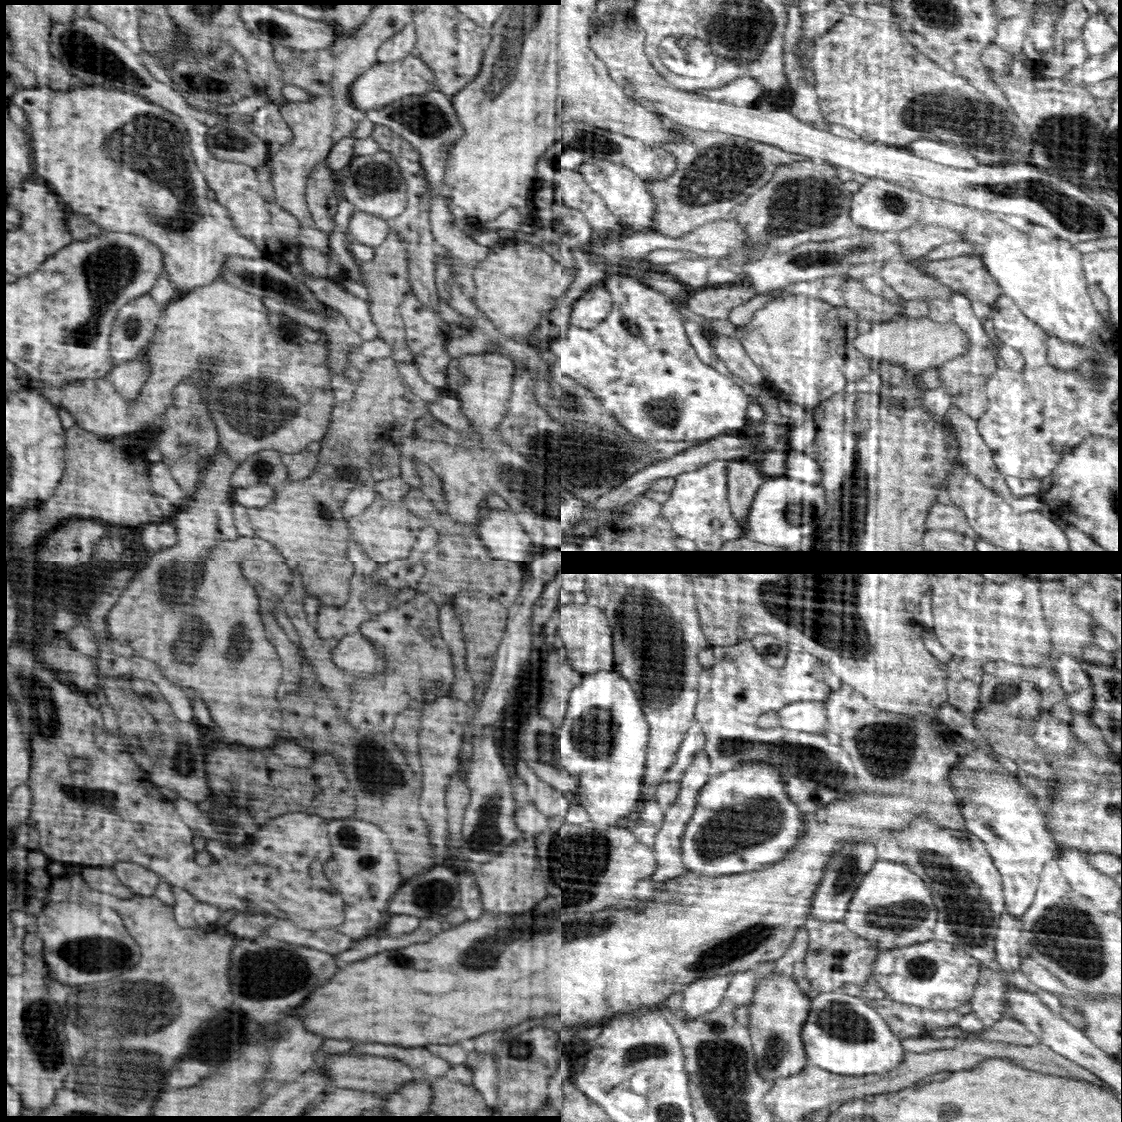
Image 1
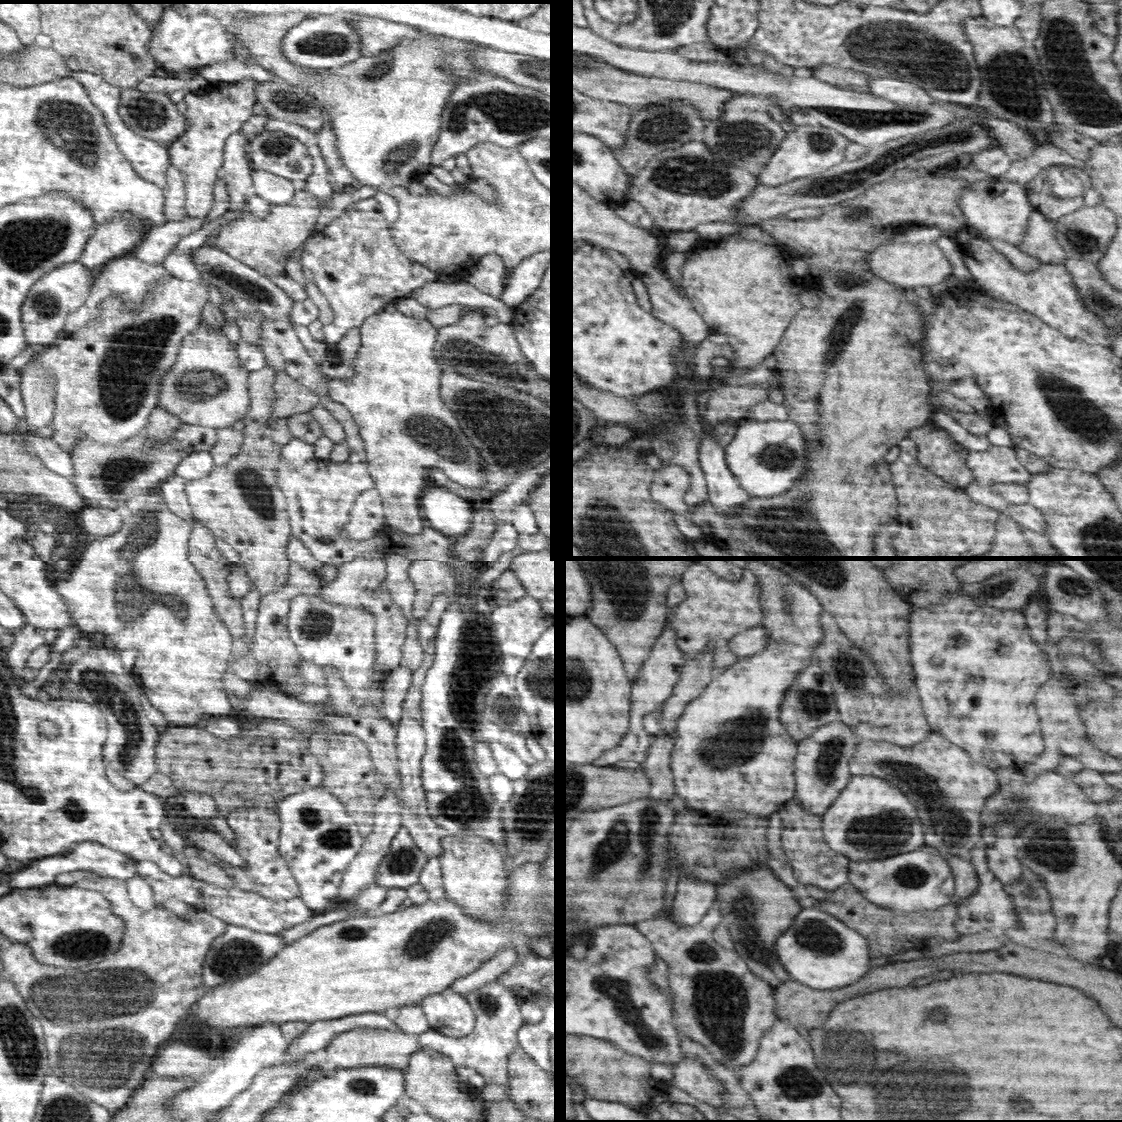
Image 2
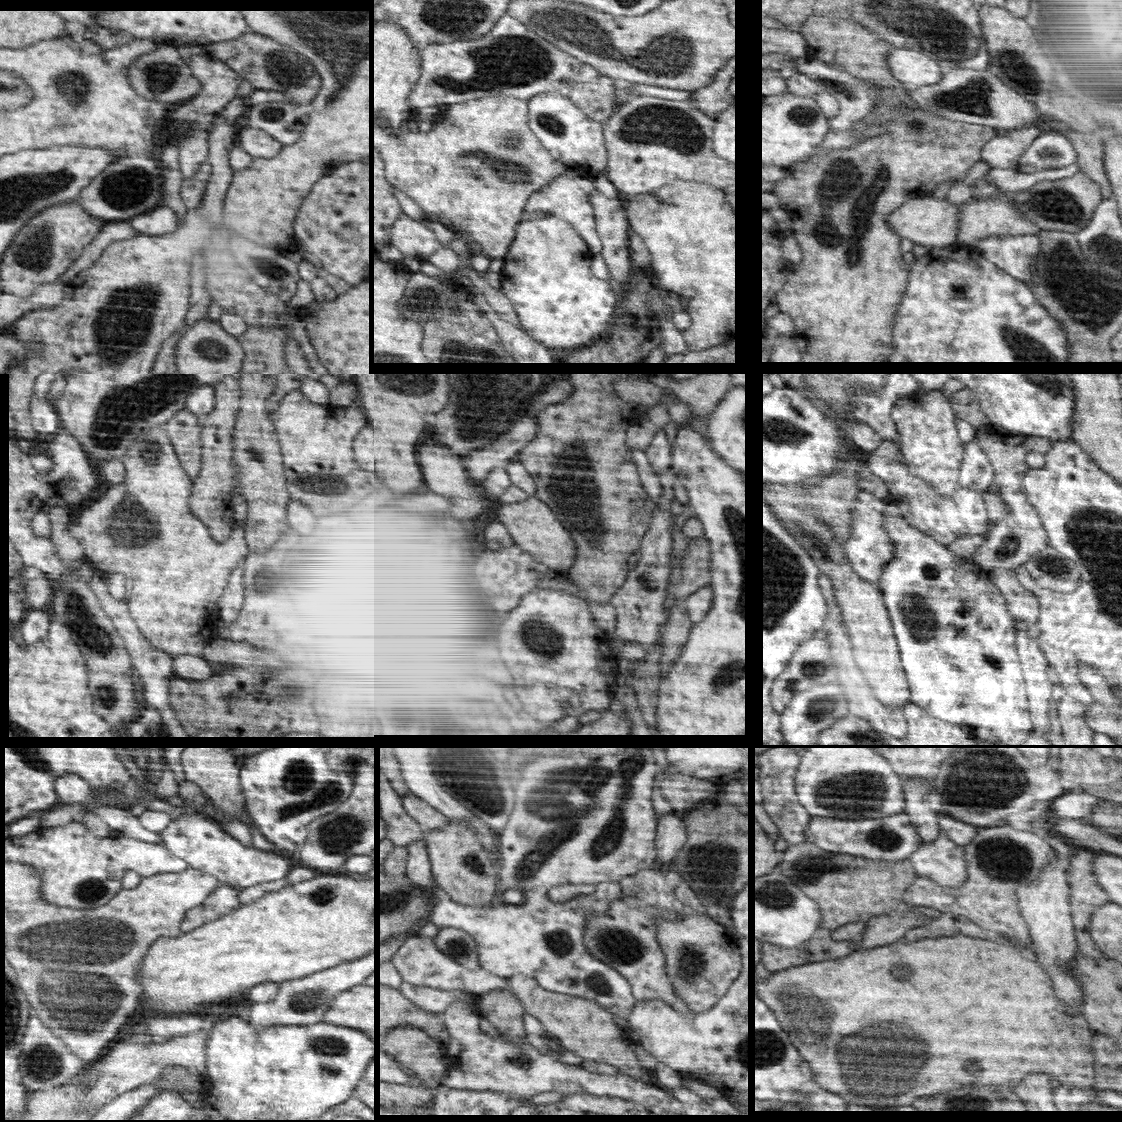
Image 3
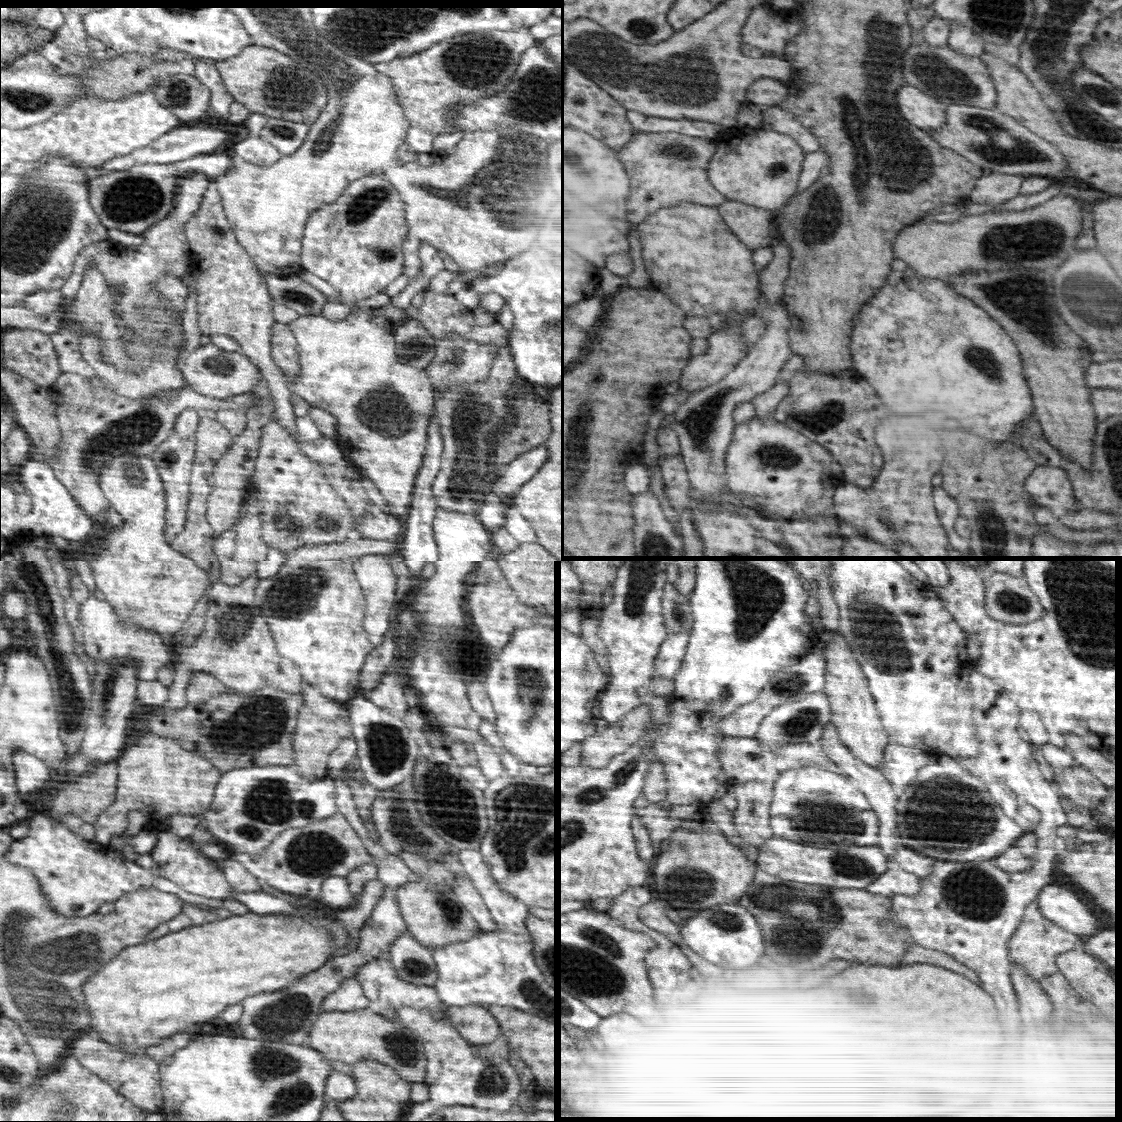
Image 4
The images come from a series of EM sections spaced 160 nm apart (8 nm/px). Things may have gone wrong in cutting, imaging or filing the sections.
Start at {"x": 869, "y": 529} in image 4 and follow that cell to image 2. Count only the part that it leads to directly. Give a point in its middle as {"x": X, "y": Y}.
{"x": 938, "y": 451}

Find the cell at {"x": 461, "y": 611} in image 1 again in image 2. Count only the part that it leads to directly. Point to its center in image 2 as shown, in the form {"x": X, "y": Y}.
{"x": 430, "y": 577}

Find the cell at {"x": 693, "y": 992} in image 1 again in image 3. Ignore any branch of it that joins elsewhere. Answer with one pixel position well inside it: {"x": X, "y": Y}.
{"x": 671, "y": 833}

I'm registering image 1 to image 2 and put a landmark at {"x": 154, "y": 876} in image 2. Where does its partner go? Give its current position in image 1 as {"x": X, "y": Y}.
{"x": 190, "y": 891}

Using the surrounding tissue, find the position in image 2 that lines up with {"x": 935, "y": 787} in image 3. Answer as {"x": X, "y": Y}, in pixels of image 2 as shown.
{"x": 961, "y": 820}

